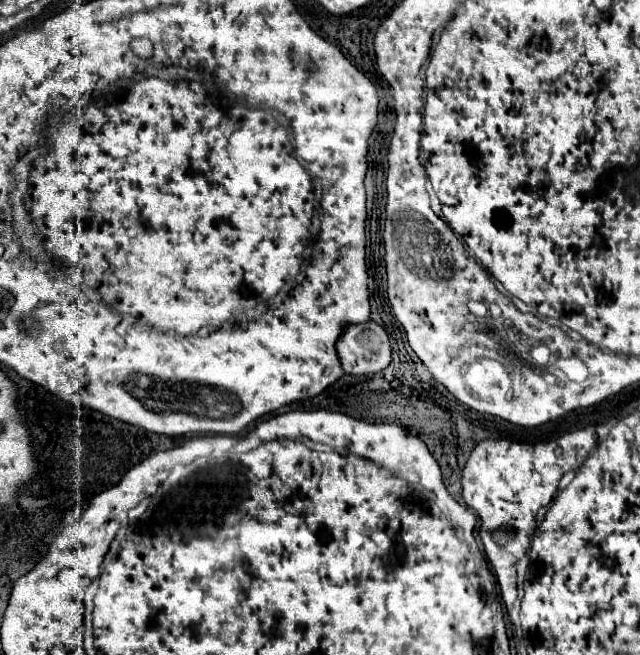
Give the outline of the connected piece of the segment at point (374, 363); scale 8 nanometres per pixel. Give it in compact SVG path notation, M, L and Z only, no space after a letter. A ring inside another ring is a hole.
M375 321L347 325L335 347L341 369L349 375L377 373L391 363L389 337Z

